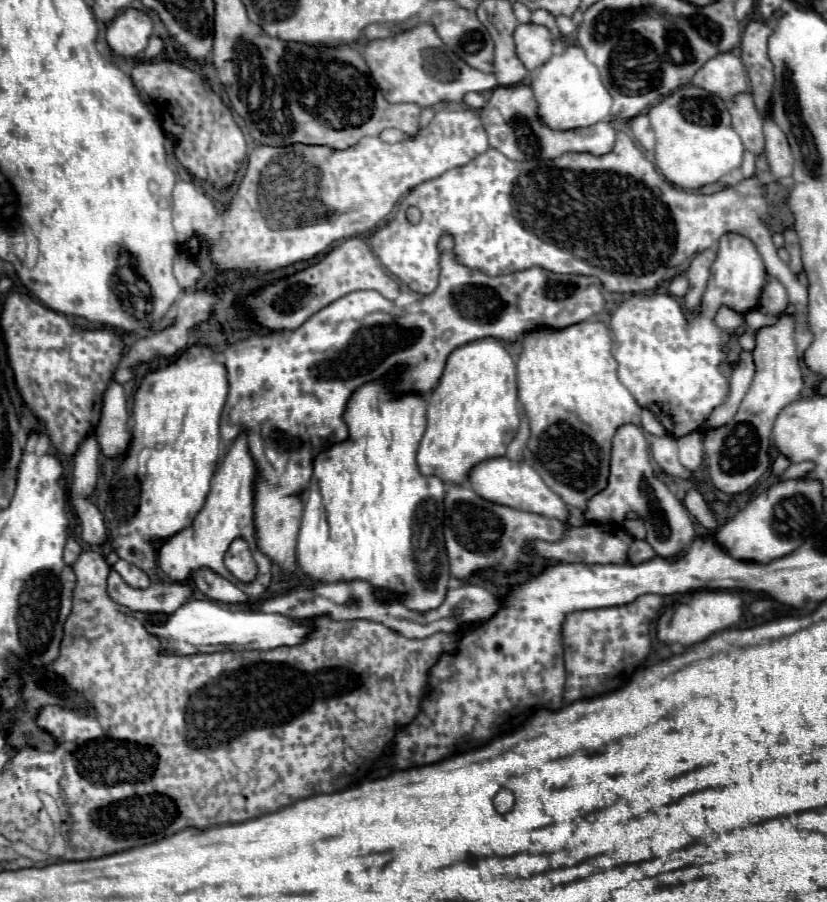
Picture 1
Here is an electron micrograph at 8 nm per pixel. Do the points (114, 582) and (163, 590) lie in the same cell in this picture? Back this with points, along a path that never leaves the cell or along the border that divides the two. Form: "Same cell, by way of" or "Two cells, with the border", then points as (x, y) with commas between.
Same cell, by way of (112, 592), (140, 605), (146, 596)

